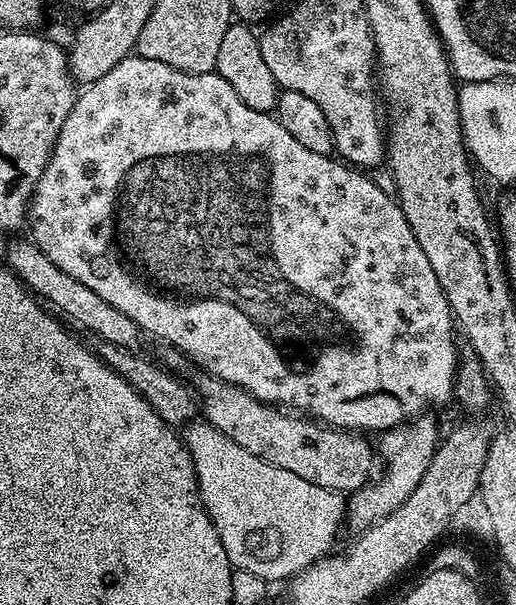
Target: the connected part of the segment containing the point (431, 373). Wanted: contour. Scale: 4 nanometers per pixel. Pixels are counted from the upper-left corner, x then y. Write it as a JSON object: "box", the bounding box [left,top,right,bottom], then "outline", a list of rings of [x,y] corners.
{"box":[28,53,460,433],"outline":[[[131,53],[116,65],[112,65],[112,69],[108,69],[108,73],[104,73],[104,77],[85,84],[81,88],[78,98],[74,100],[72,113],[68,113],[68,121],[64,121],[64,125],[56,137],[54,151],[36,185],[34,195],[30,199],[28,212],[28,231],[30,227],[30,232],[28,235],[44,253],[44,257],[48,257],[48,261],[52,261],[52,265],[57,265],[58,268],[64,269],[64,273],[76,277],[76,281],[88,285],[88,289],[92,289],[92,293],[104,297],[104,301],[108,301],[108,305],[112,305],[112,309],[120,309],[120,313],[124,313],[124,317],[132,317],[132,321],[136,321],[136,325],[147,336],[155,335],[156,338],[171,343],[176,350],[183,351],[196,366],[202,367],[198,369],[201,369],[205,374],[215,375],[226,383],[244,389],[262,403],[277,405],[279,408],[301,413],[317,422],[325,423],[328,427],[340,427],[344,431],[359,433],[371,433],[370,431],[385,433],[434,409],[430,407],[442,407],[446,402],[451,402],[454,399],[454,377],[458,373],[460,354],[458,355],[458,343],[454,340],[456,320],[450,312],[450,306],[444,297],[444,289],[440,285],[440,281],[436,281],[436,273],[432,269],[432,264],[429,263],[428,257],[424,257],[424,249],[420,249],[420,241],[416,241],[416,233],[412,233],[402,208],[398,205],[397,198],[391,192],[389,195],[384,188],[377,187],[366,175],[369,174],[363,173],[330,155],[312,153],[312,149],[304,149],[304,145],[300,145],[300,141],[296,141],[296,137],[292,137],[292,133],[288,133],[288,129],[284,129],[284,125],[280,125],[273,114],[248,109],[248,105],[244,105],[244,101],[240,101],[240,97],[236,97],[236,89],[232,89],[232,85],[228,85],[228,81],[224,81],[224,77],[220,77],[214,71],[193,75],[192,73],[184,73],[180,69],[172,69],[172,65],[164,65],[164,61],[148,61],[136,53]]]}

